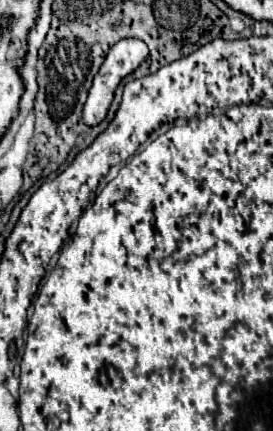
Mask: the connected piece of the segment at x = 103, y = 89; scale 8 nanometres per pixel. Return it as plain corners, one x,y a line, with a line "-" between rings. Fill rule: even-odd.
126,38
112,46
112,50
104,58
104,64
94,76
88,100
84,104
84,122
88,126
94,126
104,120
112,104
116,86
126,74
134,72
142,64
142,60
146,60
146,56
148,56
146,44
136,38

